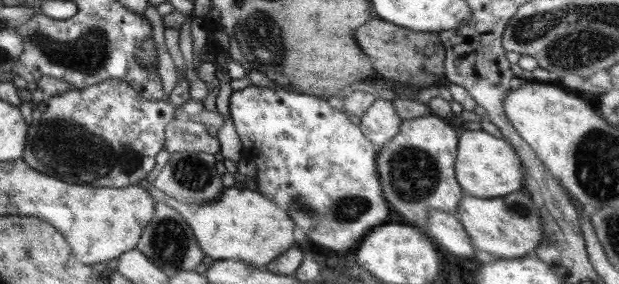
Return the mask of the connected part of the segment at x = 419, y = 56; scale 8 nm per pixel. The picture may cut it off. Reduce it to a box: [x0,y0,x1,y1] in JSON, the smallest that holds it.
[354,20,444,89]

